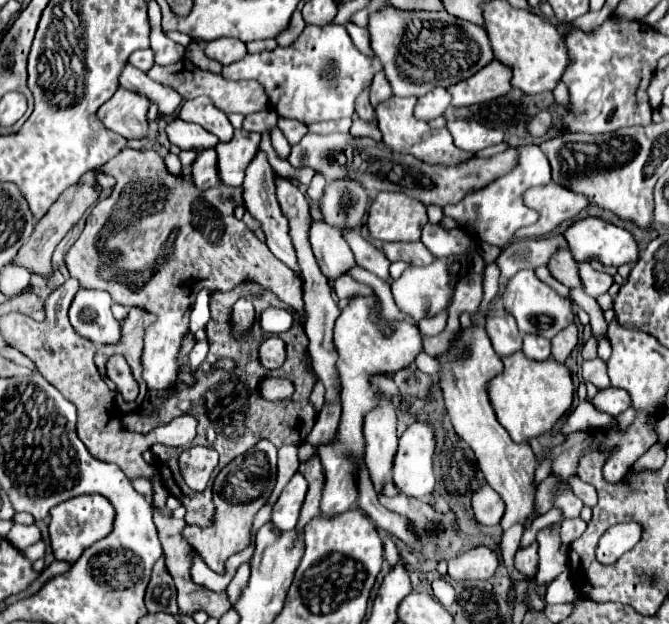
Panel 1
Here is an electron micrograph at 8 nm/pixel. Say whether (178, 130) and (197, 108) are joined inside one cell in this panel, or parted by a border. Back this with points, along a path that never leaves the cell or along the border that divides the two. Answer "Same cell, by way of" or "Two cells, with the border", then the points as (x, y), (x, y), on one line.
Two cells, with the border (178, 118), (182, 119), (182, 121), (201, 125), (206, 131), (216, 135), (219, 142)

